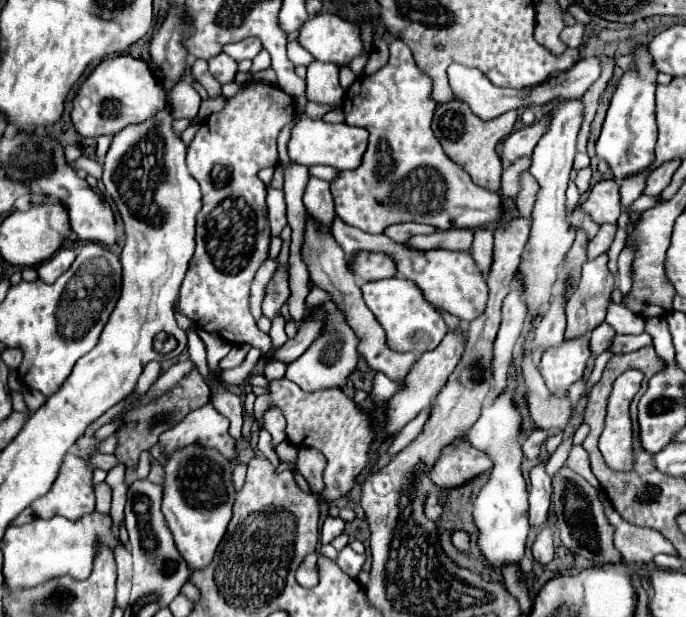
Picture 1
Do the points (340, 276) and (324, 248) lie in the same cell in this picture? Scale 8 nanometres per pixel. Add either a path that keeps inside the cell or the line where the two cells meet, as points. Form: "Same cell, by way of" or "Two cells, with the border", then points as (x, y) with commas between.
Same cell, by way of (337, 265)

